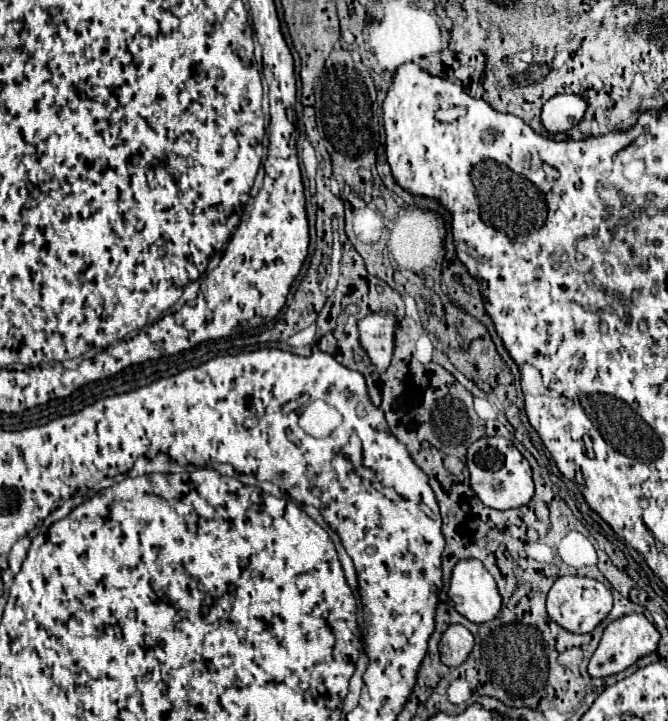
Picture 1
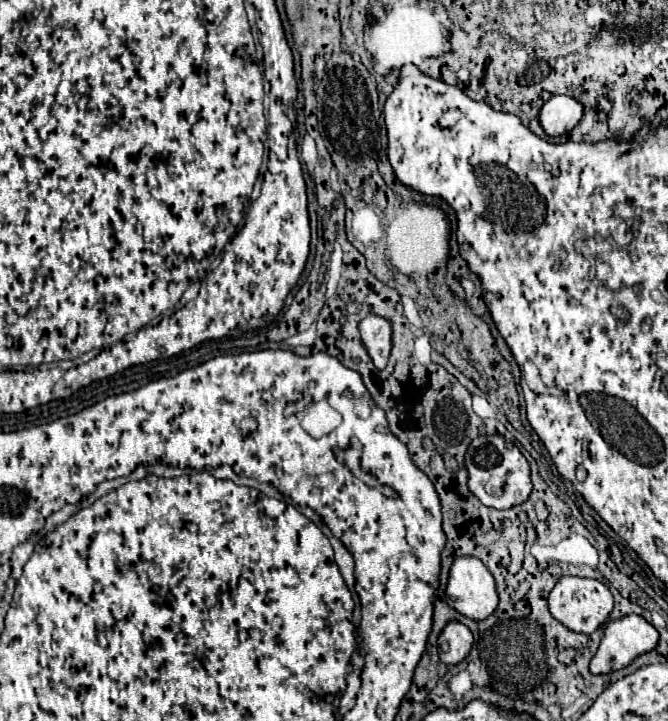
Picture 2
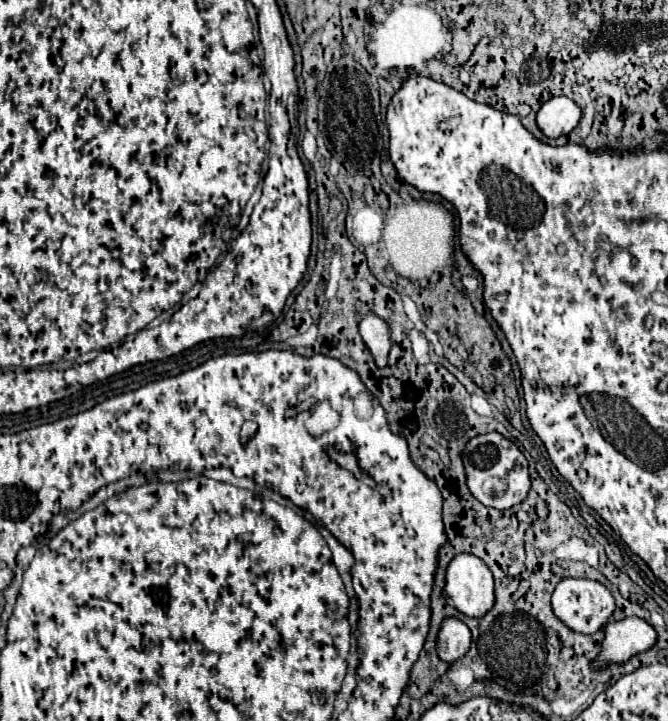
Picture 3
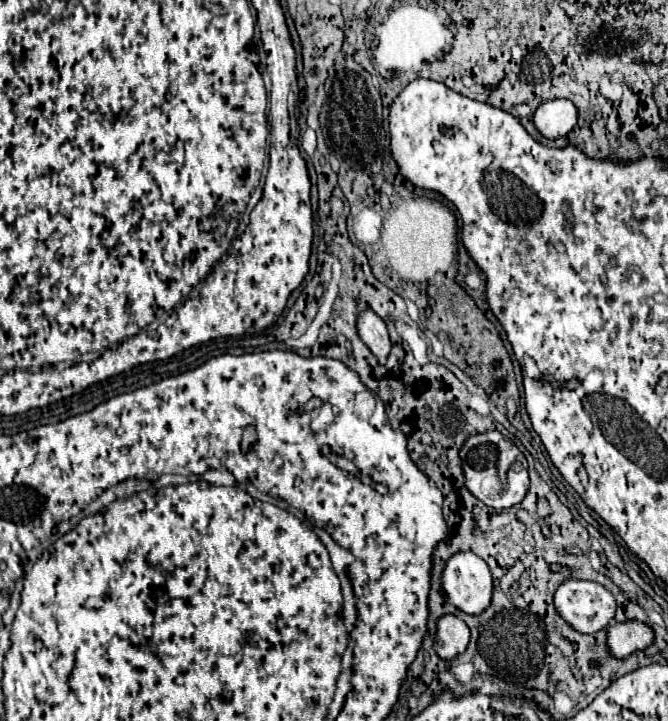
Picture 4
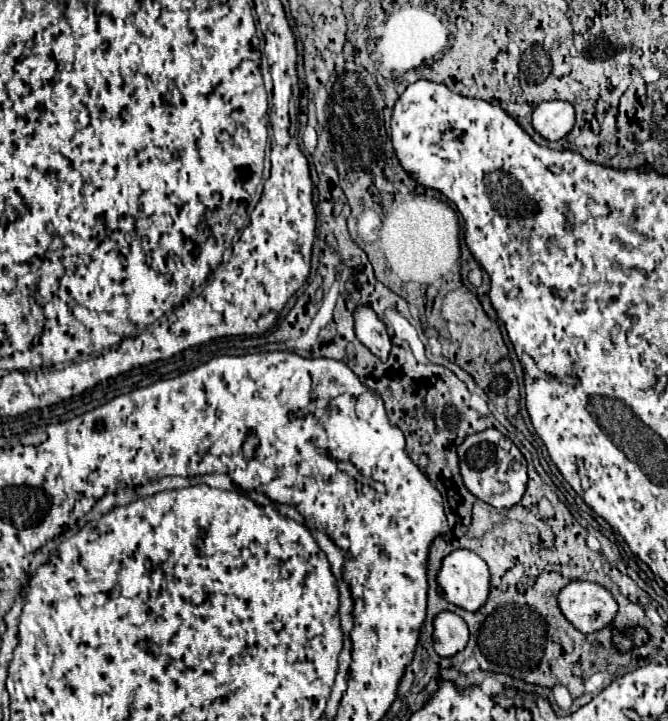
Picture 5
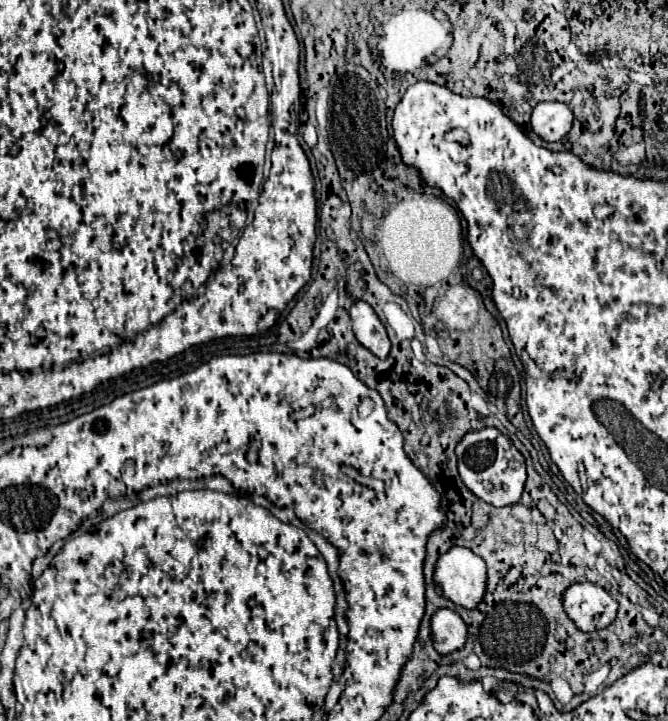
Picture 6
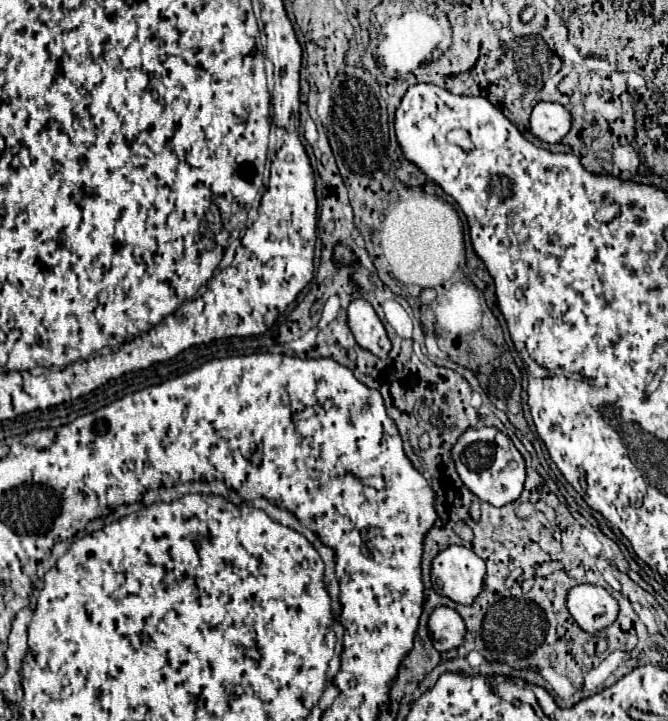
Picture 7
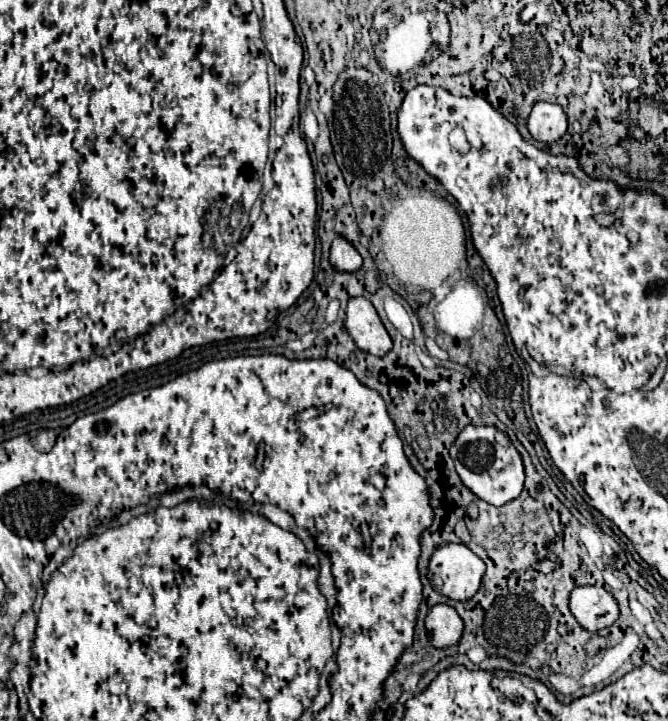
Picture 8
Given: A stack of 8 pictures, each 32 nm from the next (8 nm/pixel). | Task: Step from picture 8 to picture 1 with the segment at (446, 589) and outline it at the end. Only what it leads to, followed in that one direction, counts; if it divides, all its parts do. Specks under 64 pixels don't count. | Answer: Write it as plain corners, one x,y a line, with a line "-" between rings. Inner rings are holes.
462,560
456,564
448,598
454,602
456,612
474,624
486,624
502,612
502,596
480,560

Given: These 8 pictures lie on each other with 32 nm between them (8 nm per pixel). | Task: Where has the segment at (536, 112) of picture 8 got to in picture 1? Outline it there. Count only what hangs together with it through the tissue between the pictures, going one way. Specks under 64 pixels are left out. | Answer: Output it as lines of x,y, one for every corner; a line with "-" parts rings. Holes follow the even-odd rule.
558,94
550,98
542,108
542,124
548,132
568,132
576,126
584,112
588,110
588,100
580,94

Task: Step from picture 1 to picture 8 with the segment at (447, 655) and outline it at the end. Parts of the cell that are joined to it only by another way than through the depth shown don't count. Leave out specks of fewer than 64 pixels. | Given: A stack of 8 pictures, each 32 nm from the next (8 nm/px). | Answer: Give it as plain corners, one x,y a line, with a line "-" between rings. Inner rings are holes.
448,604
434,606
426,616
426,630
434,648
450,648
456,646
464,632
464,622
458,612

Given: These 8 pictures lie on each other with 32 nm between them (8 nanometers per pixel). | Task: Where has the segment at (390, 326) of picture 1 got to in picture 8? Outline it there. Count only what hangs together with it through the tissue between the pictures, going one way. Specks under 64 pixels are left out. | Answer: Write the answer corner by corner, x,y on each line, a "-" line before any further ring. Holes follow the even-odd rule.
352,298
346,308
348,334
354,338
356,346
374,356
386,356
392,348
392,340
380,322
374,306
366,298

